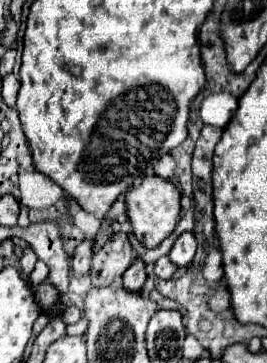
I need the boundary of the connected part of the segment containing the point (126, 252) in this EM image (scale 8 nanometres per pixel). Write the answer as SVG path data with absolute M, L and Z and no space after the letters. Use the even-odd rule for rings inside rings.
M117 232L113 238L99 250L99 254L93 256L93 270L91 270L91 282L95 288L109 286L115 278L119 278L127 266L137 258L129 234Z

